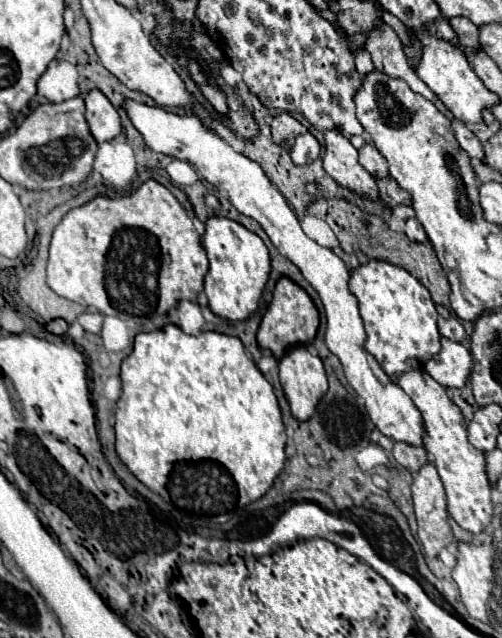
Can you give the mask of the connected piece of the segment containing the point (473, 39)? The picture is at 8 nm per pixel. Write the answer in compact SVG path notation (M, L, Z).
M455 17L455 19L451 19L451 25L453 25L453 31L457 33L457 37L461 37L461 41L465 41L465 49L469 49L469 45L479 45L477 25L473 25L469 19Z

